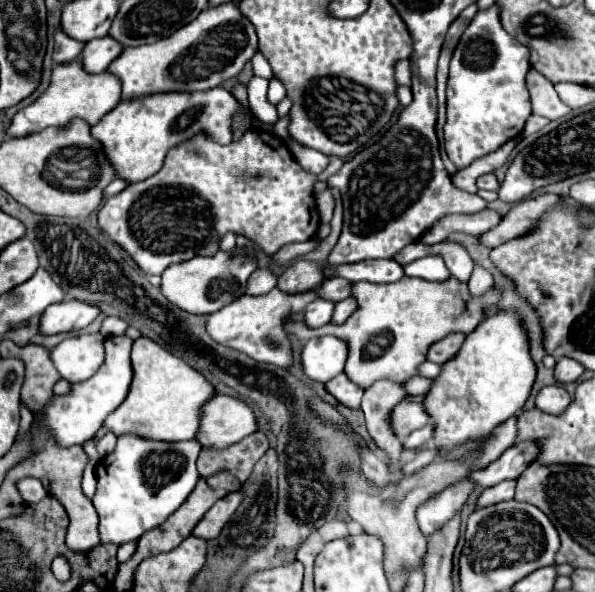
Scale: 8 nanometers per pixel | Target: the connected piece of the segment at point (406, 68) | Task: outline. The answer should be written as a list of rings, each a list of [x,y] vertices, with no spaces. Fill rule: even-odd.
[[[408,59],[399,61],[395,65],[395,80],[398,85],[411,85],[411,63]]]

